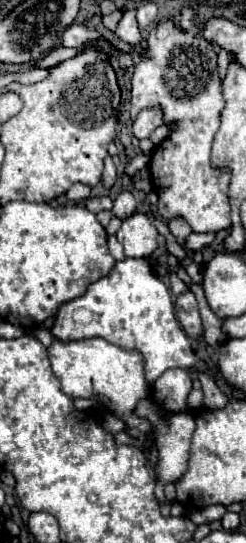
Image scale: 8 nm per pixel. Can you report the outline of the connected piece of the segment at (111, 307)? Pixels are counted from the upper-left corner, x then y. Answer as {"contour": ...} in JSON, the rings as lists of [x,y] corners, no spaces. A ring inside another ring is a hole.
{"contour":[[[125,259],[121,263],[115,263],[111,273],[99,279],[97,283],[89,285],[83,297],[77,297],[59,307],[57,321],[51,333],[53,337],[61,341],[103,337],[105,341],[121,349],[139,351],[145,359],[145,379],[149,385],[153,385],[167,369],[173,369],[173,367],[179,367],[185,371],[193,369],[195,373],[209,375],[207,363],[193,353],[191,343],[175,317],[169,289],[153,273],[147,259]],[[77,309],[91,311],[93,319],[89,323],[77,323],[75,319]]]}

